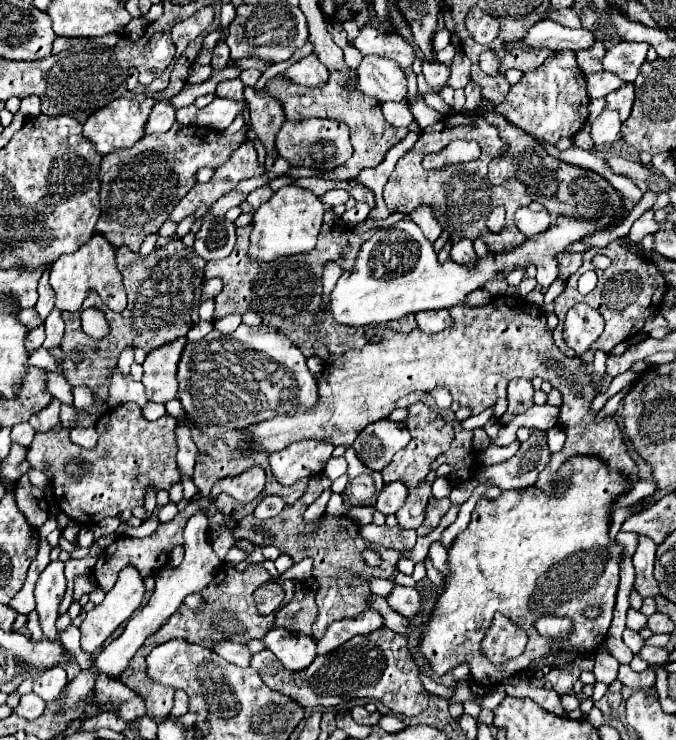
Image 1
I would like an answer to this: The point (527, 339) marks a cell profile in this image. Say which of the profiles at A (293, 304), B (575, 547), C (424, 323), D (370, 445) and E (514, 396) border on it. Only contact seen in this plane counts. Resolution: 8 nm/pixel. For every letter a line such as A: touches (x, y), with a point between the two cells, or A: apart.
A: touches (352, 348)
B: touches (565, 481)
C: touches (443, 328)
D: touches (365, 427)
E: touches (512, 379)

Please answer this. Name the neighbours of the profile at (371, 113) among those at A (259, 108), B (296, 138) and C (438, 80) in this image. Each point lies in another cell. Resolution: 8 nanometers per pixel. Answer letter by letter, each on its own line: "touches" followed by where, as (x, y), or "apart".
A: touches (277, 101)
B: touches (335, 119)
C: apart

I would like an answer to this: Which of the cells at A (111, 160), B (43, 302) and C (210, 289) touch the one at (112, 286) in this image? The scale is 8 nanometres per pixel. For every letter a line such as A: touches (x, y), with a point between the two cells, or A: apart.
A: touches (106, 238)
B: touches (52, 288)
C: apart

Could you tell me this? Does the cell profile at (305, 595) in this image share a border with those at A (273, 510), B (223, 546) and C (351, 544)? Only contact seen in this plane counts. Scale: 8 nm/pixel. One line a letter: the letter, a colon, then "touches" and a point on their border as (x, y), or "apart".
A: apart
B: apart
C: touches (315, 616)

